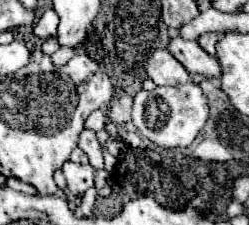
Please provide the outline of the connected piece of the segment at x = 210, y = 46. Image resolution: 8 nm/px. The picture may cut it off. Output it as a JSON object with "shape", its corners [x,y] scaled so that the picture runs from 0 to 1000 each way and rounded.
{"shape":[[[831,147],[831,156],[807,156],[799,164],[799,200],[839,236],[839,244],[871,244],[871,227],[863,227],[863,200],[871,200],[871,182],[880,182],[880,156],[863,156],[863,147]]]}

